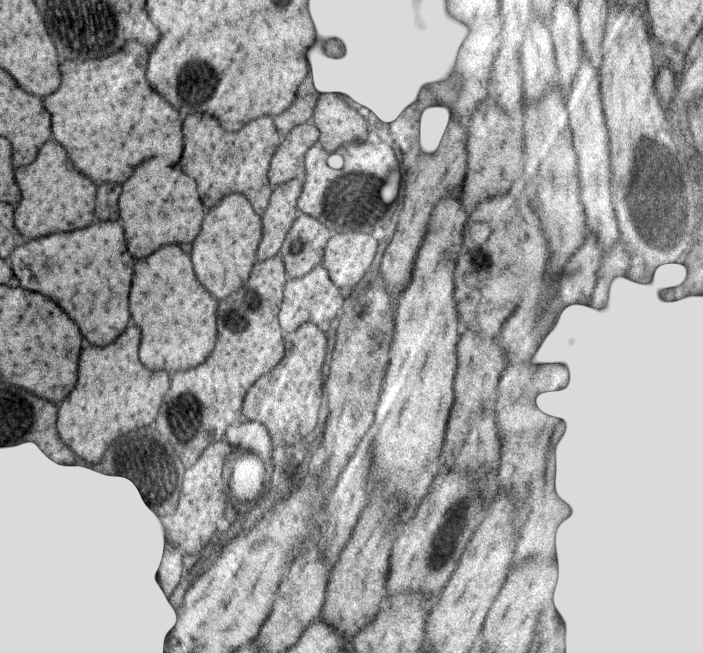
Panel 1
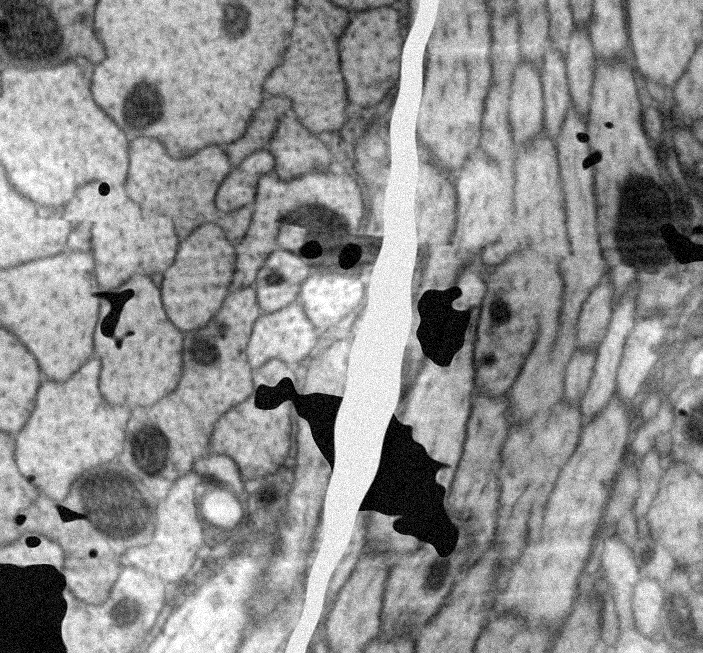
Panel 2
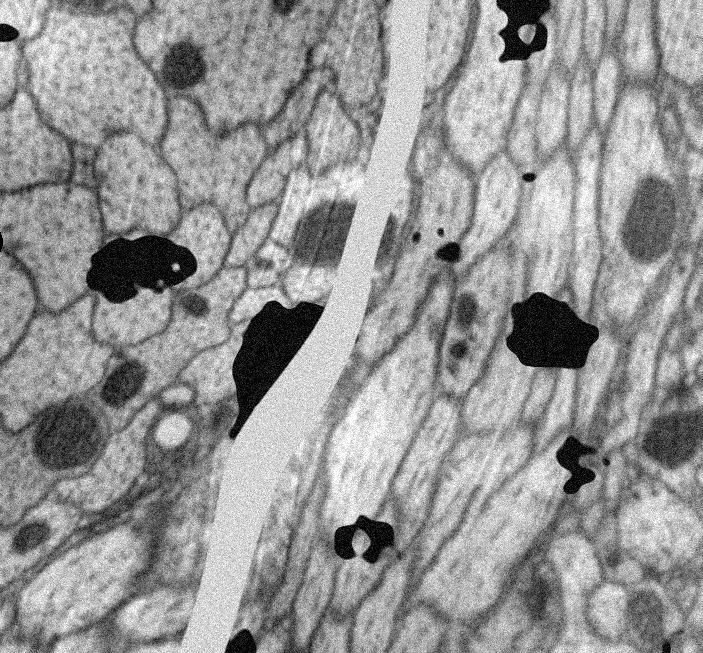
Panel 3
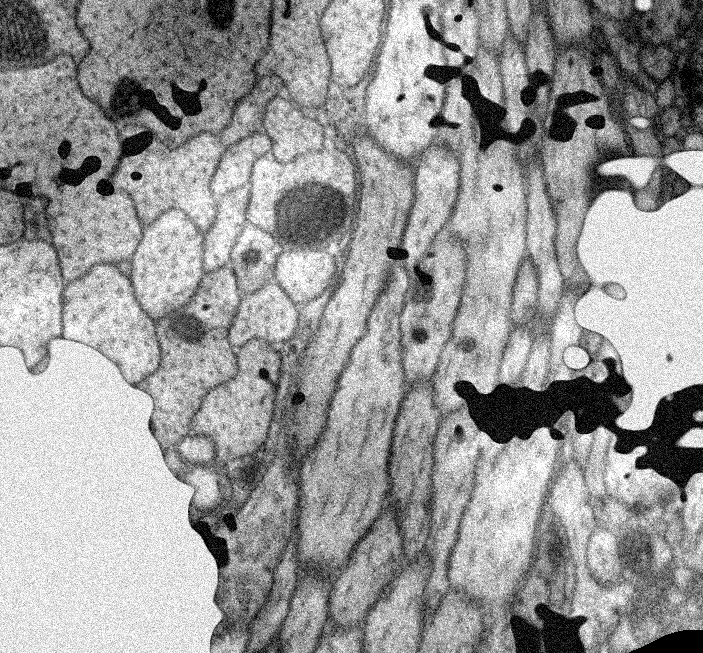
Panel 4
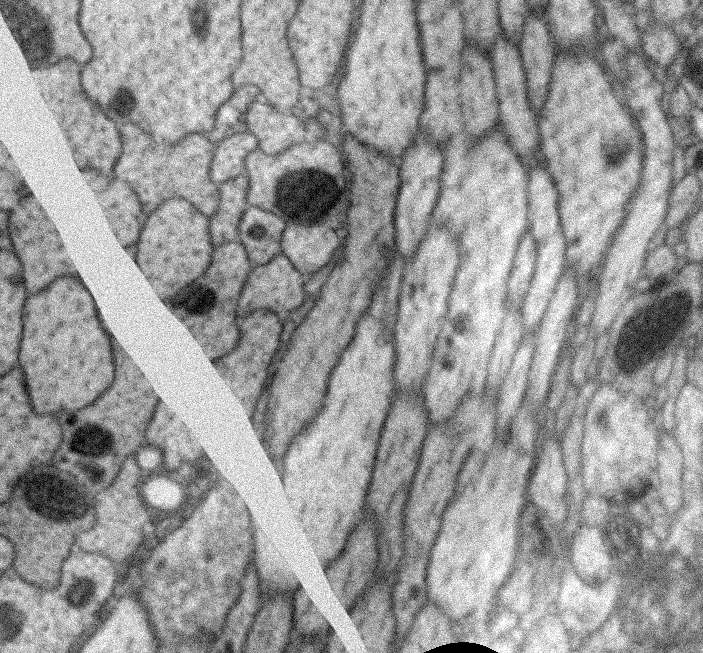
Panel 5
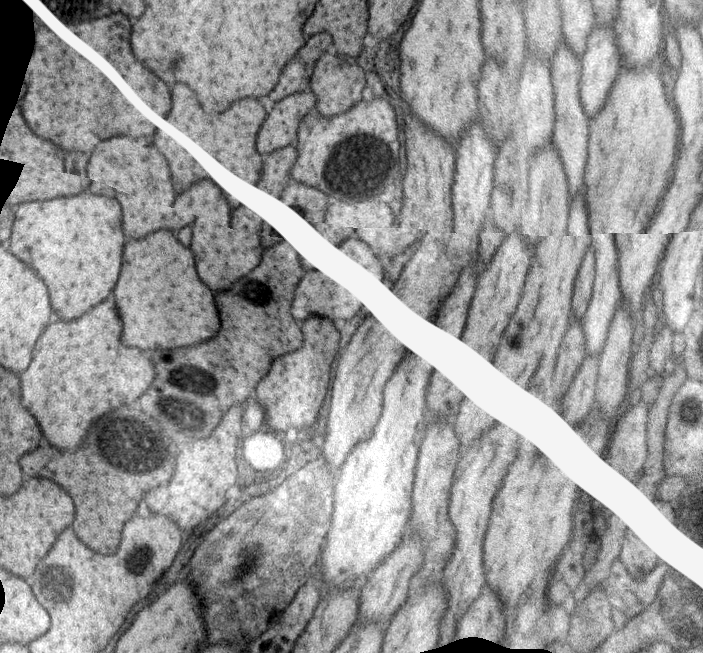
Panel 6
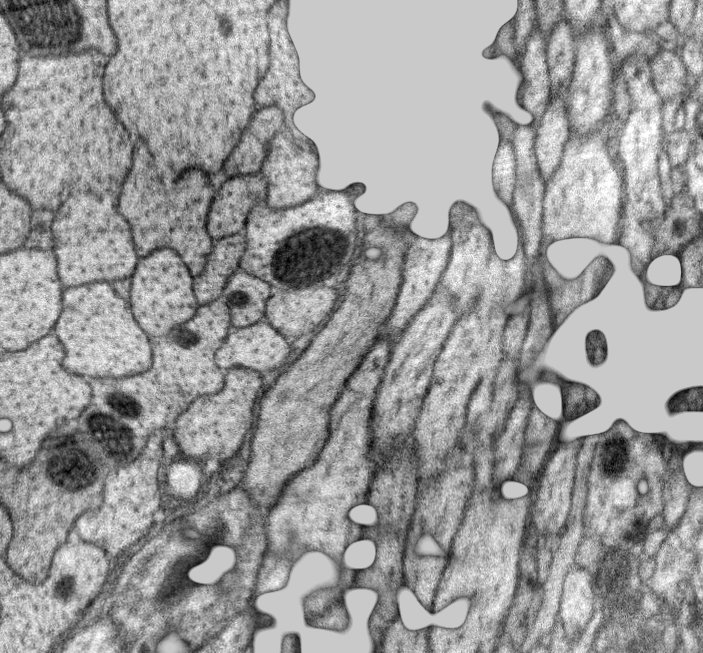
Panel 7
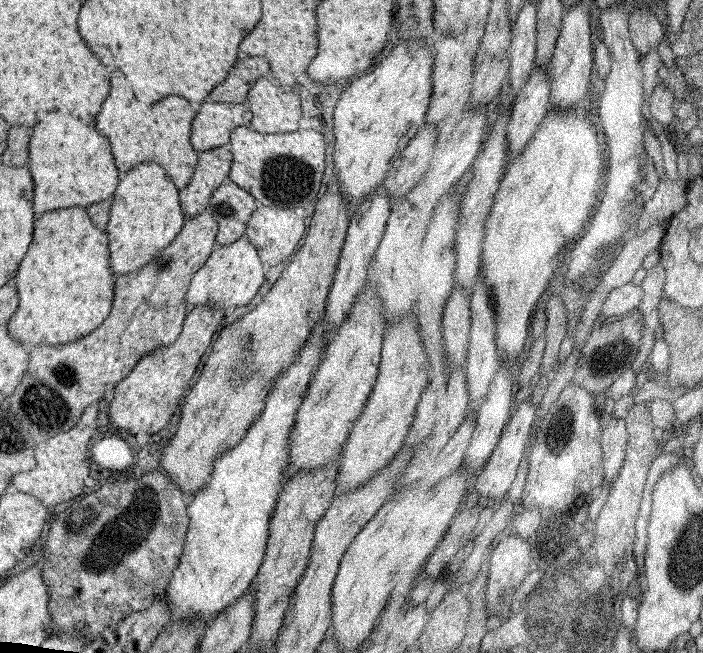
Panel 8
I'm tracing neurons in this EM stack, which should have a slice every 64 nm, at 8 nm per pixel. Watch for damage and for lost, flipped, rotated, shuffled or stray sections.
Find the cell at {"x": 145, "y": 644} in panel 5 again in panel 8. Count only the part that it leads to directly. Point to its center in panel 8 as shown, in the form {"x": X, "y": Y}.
{"x": 12, "y": 624}

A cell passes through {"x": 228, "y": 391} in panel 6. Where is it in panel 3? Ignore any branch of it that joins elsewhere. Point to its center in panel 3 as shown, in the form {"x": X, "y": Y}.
{"x": 134, "y": 377}

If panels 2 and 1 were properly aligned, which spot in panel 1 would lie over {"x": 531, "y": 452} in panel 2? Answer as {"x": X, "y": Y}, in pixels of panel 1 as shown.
{"x": 523, "y": 414}

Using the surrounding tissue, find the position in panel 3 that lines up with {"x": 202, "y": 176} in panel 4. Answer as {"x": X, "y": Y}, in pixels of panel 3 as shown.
{"x": 241, "y": 185}

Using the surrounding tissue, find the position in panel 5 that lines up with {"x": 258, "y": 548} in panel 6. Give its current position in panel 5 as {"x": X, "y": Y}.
{"x": 188, "y": 575}

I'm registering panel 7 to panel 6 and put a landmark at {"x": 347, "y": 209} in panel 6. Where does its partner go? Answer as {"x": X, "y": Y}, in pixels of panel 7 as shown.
{"x": 290, "y": 294}

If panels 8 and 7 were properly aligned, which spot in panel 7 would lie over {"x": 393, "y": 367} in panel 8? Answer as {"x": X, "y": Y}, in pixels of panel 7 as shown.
{"x": 446, "y": 367}

